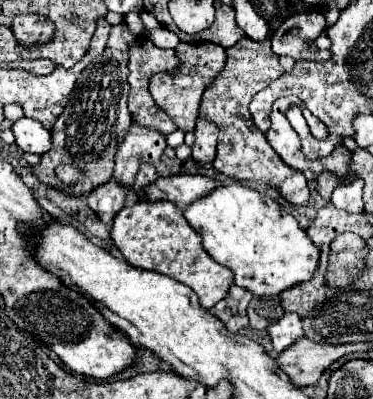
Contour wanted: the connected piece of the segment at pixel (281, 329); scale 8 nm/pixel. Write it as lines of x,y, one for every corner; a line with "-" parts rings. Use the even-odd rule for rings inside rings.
283,314
279,322
267,328
273,346
277,352
287,350
293,342
303,338
303,326
301,326
301,316
299,314

